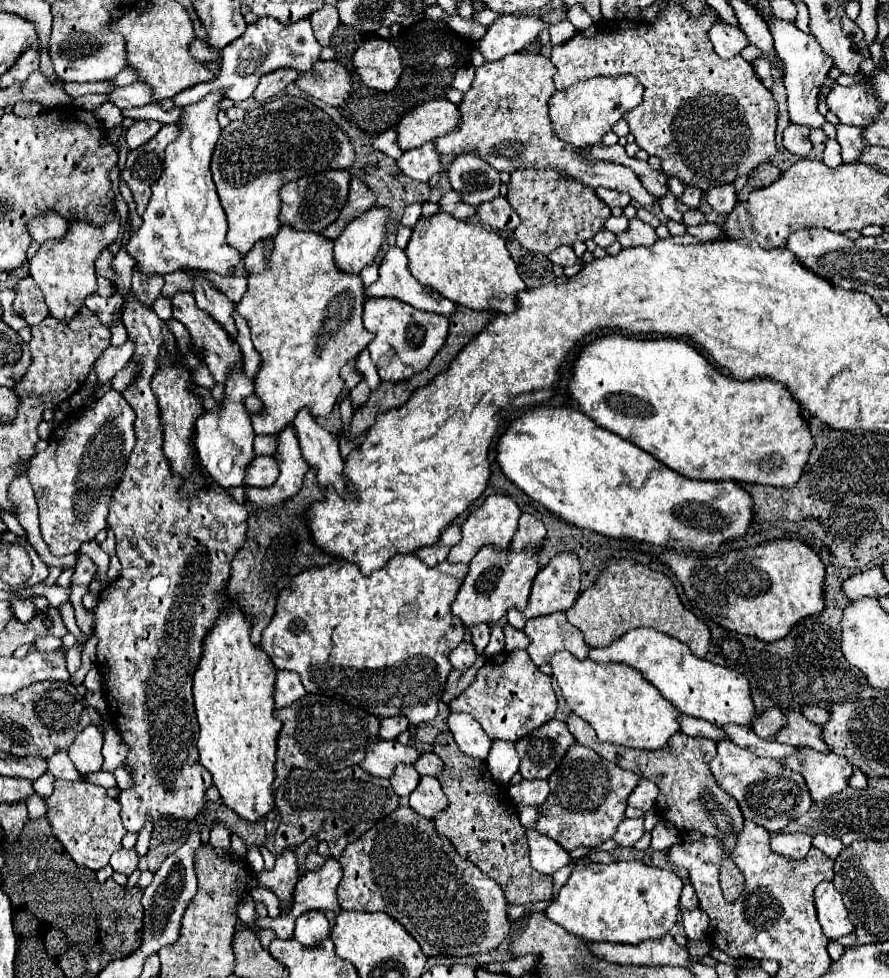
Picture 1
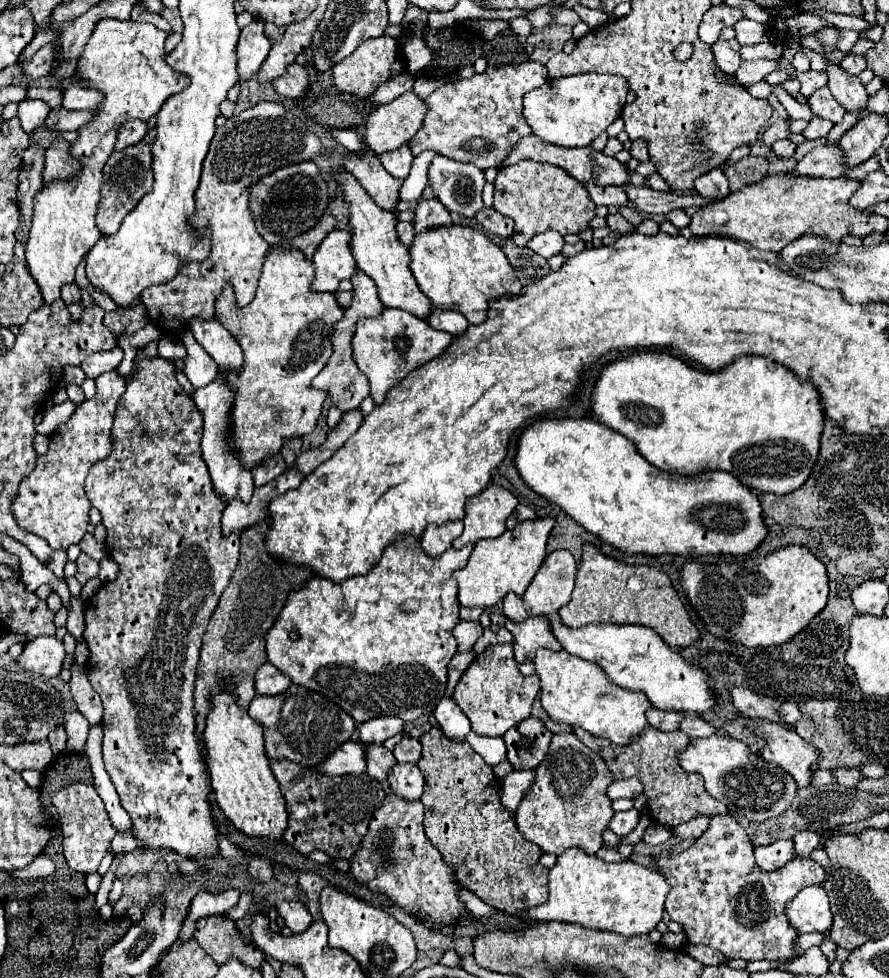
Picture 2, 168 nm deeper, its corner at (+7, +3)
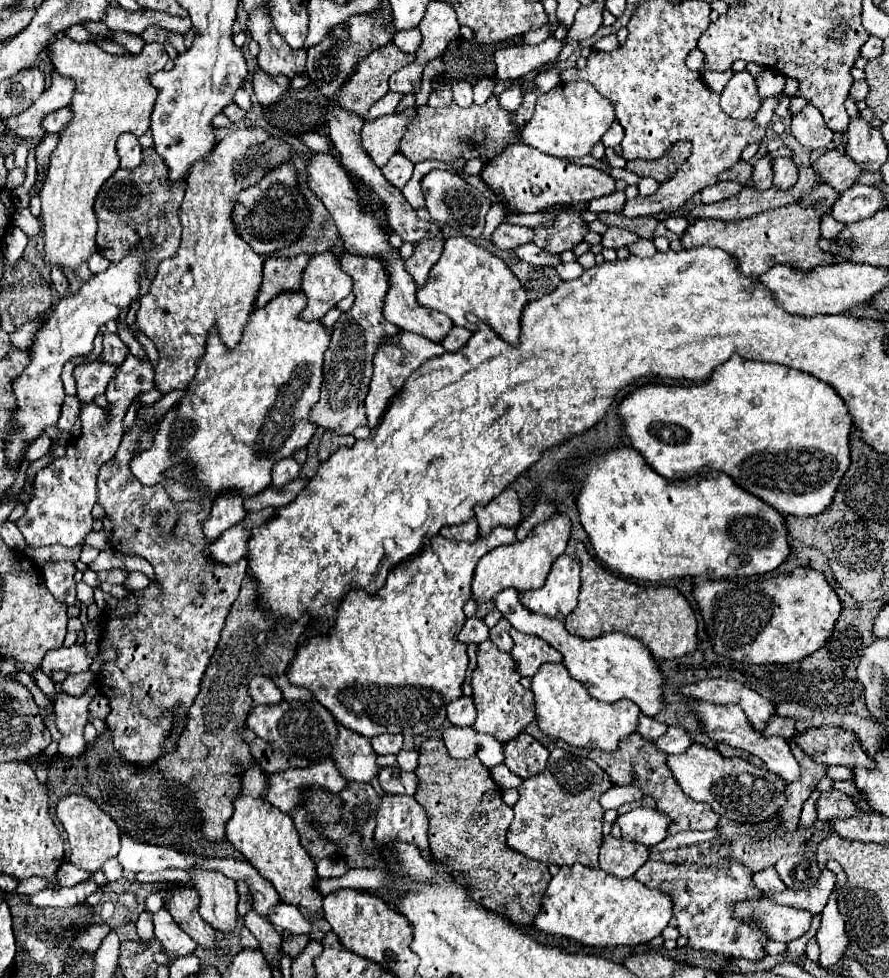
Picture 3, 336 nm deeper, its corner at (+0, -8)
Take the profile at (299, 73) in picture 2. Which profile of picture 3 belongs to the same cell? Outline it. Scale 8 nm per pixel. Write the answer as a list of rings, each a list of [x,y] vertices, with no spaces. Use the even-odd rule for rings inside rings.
[[[255,69],[253,77],[251,77],[251,85],[255,91],[257,101],[267,107],[271,105],[277,97],[281,97],[287,89],[289,89],[289,79],[283,75],[267,75],[263,69]]]

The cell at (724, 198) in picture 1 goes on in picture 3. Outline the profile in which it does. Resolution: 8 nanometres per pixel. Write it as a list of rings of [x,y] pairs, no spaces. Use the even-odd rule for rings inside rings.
[[[719,181],[719,183],[715,183],[715,185],[711,185],[711,187],[705,187],[705,189],[701,191],[701,201],[703,201],[705,205],[719,203],[719,201],[725,201],[725,199],[731,199],[731,197],[739,195],[741,189],[743,189],[743,187],[741,187],[739,183],[735,183],[735,181]]]

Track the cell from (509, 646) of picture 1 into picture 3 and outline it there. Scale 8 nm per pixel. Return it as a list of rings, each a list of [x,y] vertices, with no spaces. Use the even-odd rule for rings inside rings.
[[[499,619],[499,623],[489,631],[491,633],[491,641],[501,649],[501,651],[511,651],[513,647],[513,639],[509,635],[509,629],[511,629],[511,623],[507,619]]]

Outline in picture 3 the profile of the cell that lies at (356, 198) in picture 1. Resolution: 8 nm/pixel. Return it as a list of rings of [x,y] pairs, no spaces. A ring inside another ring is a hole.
[[[297,255],[289,259],[281,257],[267,257],[265,259],[265,275],[259,289],[259,299],[253,309],[265,307],[275,295],[293,293],[299,289],[301,273],[309,261],[309,255]]]

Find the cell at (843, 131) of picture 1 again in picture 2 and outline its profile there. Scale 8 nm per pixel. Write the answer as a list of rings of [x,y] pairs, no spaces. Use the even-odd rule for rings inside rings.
[[[812,118],[810,120],[810,124],[806,126],[806,130],[802,132],[808,140],[816,140],[816,138],[826,138],[828,136],[828,132],[832,130],[832,122],[828,122],[828,120],[824,120],[824,118]]]

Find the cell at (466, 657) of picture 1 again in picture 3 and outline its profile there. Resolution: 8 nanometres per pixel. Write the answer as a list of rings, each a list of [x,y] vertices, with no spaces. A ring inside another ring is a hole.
[[[469,617],[457,637],[463,643],[475,643],[475,645],[479,645],[479,643],[483,643],[483,641],[489,639],[489,627],[485,625],[483,619]]]

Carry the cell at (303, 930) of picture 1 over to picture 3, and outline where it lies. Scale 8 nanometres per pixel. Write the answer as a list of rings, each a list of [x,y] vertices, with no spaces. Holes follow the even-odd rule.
[[[279,903],[267,913],[267,919],[275,927],[281,927],[293,935],[307,935],[311,931],[311,921],[295,905]]]

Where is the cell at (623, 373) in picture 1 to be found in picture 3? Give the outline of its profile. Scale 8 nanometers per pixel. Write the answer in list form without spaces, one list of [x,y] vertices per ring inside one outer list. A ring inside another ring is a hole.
[[[733,355],[727,363],[719,365],[711,377],[699,385],[691,385],[691,387],[665,387],[665,385],[645,385],[637,391],[633,391],[629,397],[623,399],[623,403],[619,405],[619,415],[623,419],[625,425],[625,435],[631,439],[633,447],[645,457],[645,461],[663,477],[667,479],[685,479],[691,477],[693,473],[697,473],[699,469],[703,471],[721,471],[727,473],[729,477],[735,479],[735,483],[749,491],[751,495],[763,499],[765,503],[769,503],[775,511],[779,511],[781,515],[795,515],[795,517],[813,517],[823,513],[829,505],[831,499],[835,497],[835,491],[843,479],[843,475],[847,473],[847,467],[851,465],[851,451],[849,451],[849,435],[853,429],[853,419],[849,415],[847,403],[843,401],[843,397],[827,383],[819,381],[817,377],[811,377],[809,373],[801,373],[797,369],[789,369],[785,365],[777,365],[777,363],[761,363],[761,361],[743,361],[739,355]]]

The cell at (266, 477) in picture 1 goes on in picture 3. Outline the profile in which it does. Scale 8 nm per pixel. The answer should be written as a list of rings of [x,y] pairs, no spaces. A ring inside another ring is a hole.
[[[291,457],[291,459],[281,459],[279,463],[275,463],[273,467],[273,487],[283,487],[289,481],[293,481],[299,475],[301,465]]]

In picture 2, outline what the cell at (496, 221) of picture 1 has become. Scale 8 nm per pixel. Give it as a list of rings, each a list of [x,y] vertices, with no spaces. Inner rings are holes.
[[[482,208],[480,212],[476,212],[476,220],[478,220],[478,224],[482,224],[492,234],[498,234],[504,238],[512,236],[512,232],[514,232],[514,220],[502,216],[494,208]]]

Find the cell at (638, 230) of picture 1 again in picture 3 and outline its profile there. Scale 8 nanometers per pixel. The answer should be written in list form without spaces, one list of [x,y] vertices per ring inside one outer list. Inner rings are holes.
[[[609,227],[607,233],[601,239],[603,249],[619,249],[619,247],[629,247],[633,243],[637,243],[639,237],[627,229],[617,229],[617,227]]]

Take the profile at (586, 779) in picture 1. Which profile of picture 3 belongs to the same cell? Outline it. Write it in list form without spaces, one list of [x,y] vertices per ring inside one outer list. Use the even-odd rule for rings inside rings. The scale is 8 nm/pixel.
[[[553,749],[547,767],[519,785],[519,801],[513,805],[515,819],[507,831],[507,845],[533,861],[555,863],[559,867],[581,863],[597,869],[605,813],[599,797],[611,785],[607,773],[591,759],[575,757],[565,749]]]

